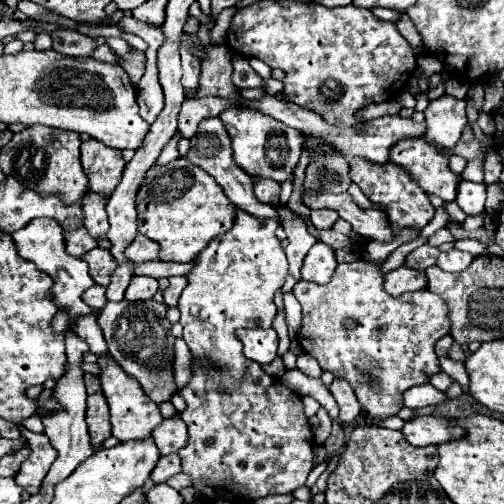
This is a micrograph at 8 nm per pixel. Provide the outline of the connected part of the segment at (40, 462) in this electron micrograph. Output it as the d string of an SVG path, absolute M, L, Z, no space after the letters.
M23 425L17 426L22 437L26 437L28 447L32 449L30 457L22 463L18 475L16 475L16 483L28 491L30 495L40 491L40 483L46 477L52 461L56 459L56 449L50 445L48 437L44 433L32 433Z

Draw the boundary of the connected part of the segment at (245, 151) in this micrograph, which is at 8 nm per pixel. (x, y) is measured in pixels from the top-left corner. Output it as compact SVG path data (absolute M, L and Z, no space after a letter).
M232 105L232 109L220 113L220 119L228 129L234 149L234 161L236 165L240 165L240 169L244 169L252 177L272 177L280 183L288 179L298 163L302 143L306 141L306 137L298 129L292 129L276 121L274 117L268 117L266 113L248 109L248 105Z

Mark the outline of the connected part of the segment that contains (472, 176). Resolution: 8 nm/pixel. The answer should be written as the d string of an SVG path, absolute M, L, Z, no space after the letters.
M478 157L476 161L468 161L466 169L462 171L462 179L482 183L484 181L484 157Z

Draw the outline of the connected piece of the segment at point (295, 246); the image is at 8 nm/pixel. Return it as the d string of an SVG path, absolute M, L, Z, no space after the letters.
M272 201L274 205L278 205L280 217L282 217L282 227L288 235L288 247L286 247L286 255L288 255L288 273L298 281L300 279L300 269L302 269L302 261L308 255L308 251L312 249L312 245L316 243L316 239L308 233L308 225L292 215L286 207L280 207L280 201Z

